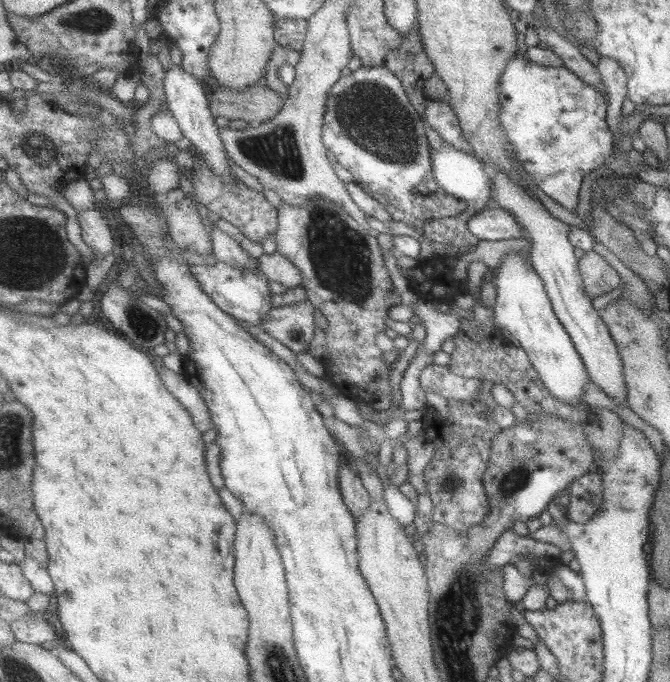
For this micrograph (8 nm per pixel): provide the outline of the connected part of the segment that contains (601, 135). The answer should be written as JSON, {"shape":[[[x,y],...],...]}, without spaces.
{"shape":[[[527,54],[519,55],[502,76],[501,121],[511,141],[517,160],[533,178],[536,186],[558,204],[575,212],[577,192],[583,176],[591,170],[601,168],[612,154],[613,132],[606,124],[606,97],[587,84],[576,72],[565,66],[543,66],[531,60]]]}

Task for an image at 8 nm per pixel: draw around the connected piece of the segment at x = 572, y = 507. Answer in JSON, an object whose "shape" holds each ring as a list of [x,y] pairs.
{"shape":[[[597,470],[583,474],[569,486],[570,503],[567,518],[573,524],[583,524],[595,516],[602,505],[602,479]]]}

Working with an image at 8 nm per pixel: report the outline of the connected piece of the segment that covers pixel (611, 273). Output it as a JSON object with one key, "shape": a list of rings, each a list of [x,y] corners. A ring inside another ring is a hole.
{"shape":[[[593,250],[584,251],[584,254],[579,256],[578,268],[586,292],[592,299],[617,288],[621,284],[618,272]]]}

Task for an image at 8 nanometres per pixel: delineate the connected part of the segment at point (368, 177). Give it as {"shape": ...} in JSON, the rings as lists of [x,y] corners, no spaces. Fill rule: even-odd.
{"shape":[[[362,65],[356,71],[346,72],[331,91],[323,140],[332,158],[351,172],[359,186],[384,204],[394,220],[418,226],[430,219],[456,217],[468,207],[466,200],[448,193],[436,180],[427,131],[428,125],[411,102],[399,76],[384,66]]]}

